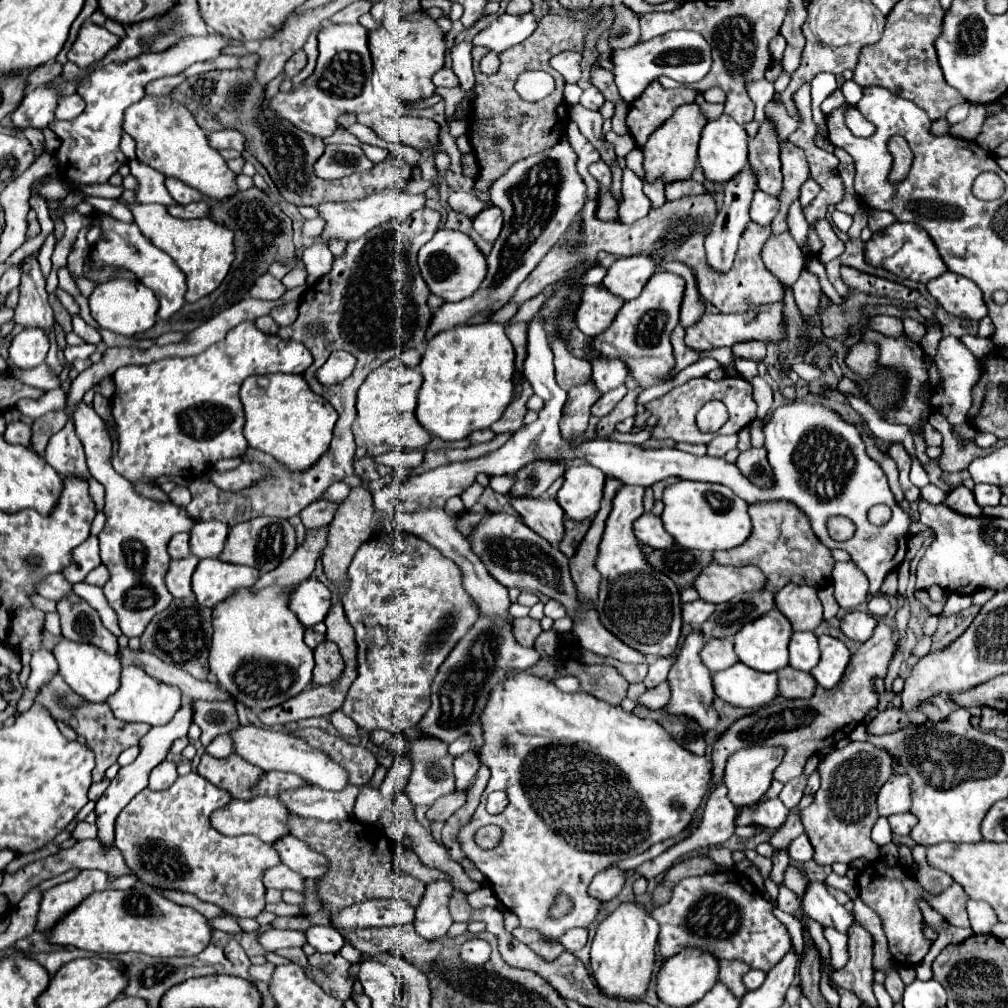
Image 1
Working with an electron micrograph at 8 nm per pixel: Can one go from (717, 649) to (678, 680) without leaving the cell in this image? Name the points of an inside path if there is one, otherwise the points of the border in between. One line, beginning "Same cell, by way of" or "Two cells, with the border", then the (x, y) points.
Two cells, with the border (706, 639), (706, 644), (703, 646), (699, 656), (703, 664), (712, 673)

